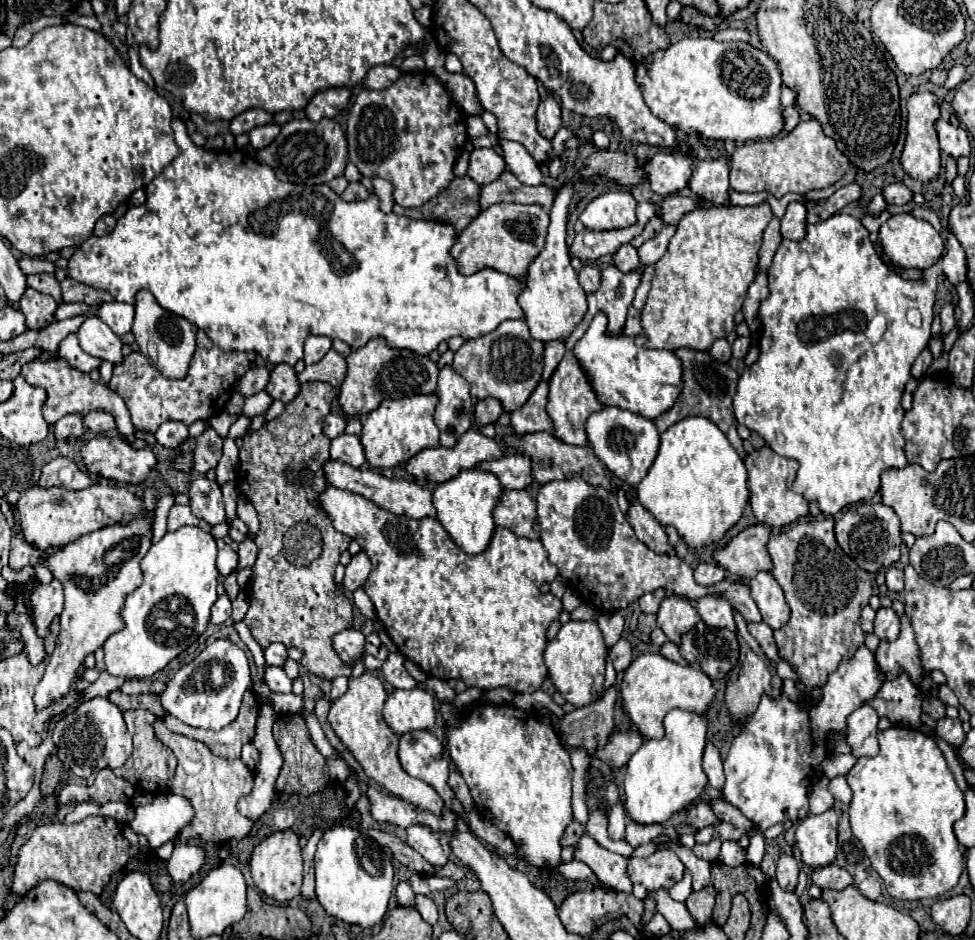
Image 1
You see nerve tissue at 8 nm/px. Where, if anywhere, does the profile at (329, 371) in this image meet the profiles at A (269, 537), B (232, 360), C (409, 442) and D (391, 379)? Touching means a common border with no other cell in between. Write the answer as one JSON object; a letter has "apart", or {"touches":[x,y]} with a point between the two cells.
{"A":{"touches":[323,381]},"B":"apart","C":"apart","D":{"touches":[345,373]}}

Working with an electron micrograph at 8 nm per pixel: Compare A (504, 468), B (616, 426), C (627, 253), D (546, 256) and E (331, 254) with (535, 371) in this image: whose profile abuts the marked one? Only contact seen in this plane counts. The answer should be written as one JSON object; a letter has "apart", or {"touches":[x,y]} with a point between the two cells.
{"A":"apart","B":"apart","C":"apart","D":{"touches":[531,335]},"E":{"touches":[495,329]}}

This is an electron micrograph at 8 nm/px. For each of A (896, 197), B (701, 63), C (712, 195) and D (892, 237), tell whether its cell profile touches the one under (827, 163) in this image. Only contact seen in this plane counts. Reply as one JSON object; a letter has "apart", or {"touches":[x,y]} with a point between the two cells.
{"A":"apart","B":{"touches":[759,139]},"C":{"touches":[728,174]},"D":"apart"}

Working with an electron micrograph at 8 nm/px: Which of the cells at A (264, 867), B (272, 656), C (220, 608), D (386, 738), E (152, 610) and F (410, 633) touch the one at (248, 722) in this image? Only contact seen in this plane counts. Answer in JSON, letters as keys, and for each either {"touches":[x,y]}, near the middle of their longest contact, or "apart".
{"A":"apart","B":"apart","C":"apart","D":"apart","E":"apart","F":"apart"}

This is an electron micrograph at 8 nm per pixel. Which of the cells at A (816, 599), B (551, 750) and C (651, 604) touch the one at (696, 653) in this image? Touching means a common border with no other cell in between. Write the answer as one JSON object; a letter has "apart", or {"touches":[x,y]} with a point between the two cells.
{"A":"apart","B":"apart","C":"apart"}

